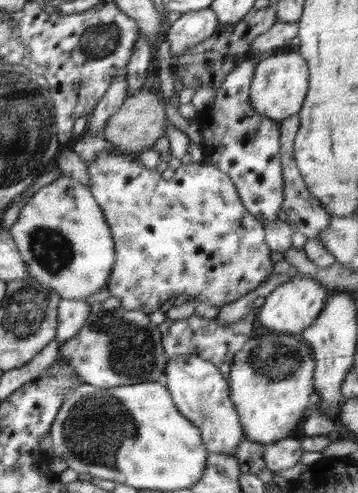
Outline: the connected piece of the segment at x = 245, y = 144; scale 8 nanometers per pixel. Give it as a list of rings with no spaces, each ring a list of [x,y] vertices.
[[[246,58],[227,74],[223,84],[216,89],[216,97],[211,104],[213,122],[202,134],[202,140],[205,140],[202,149],[205,152],[203,162],[215,165],[227,174],[234,182],[243,206],[264,225],[277,219],[285,193],[279,157],[279,122],[257,113],[249,101],[249,88],[257,61],[254,58]]]

